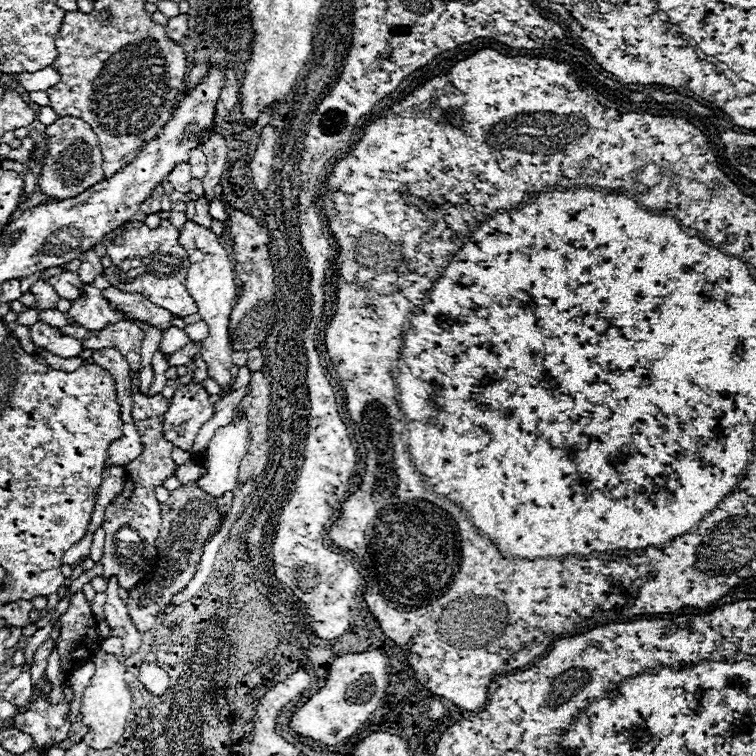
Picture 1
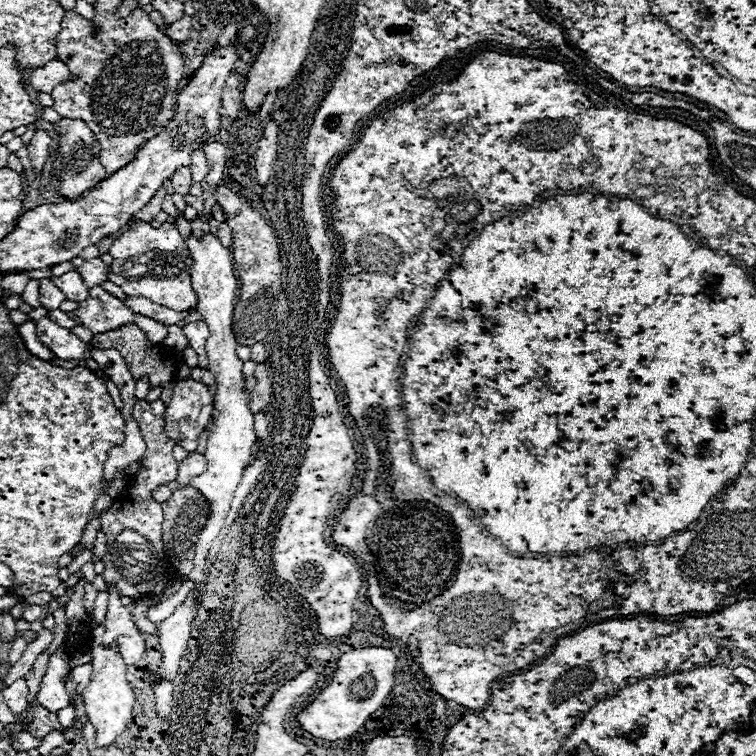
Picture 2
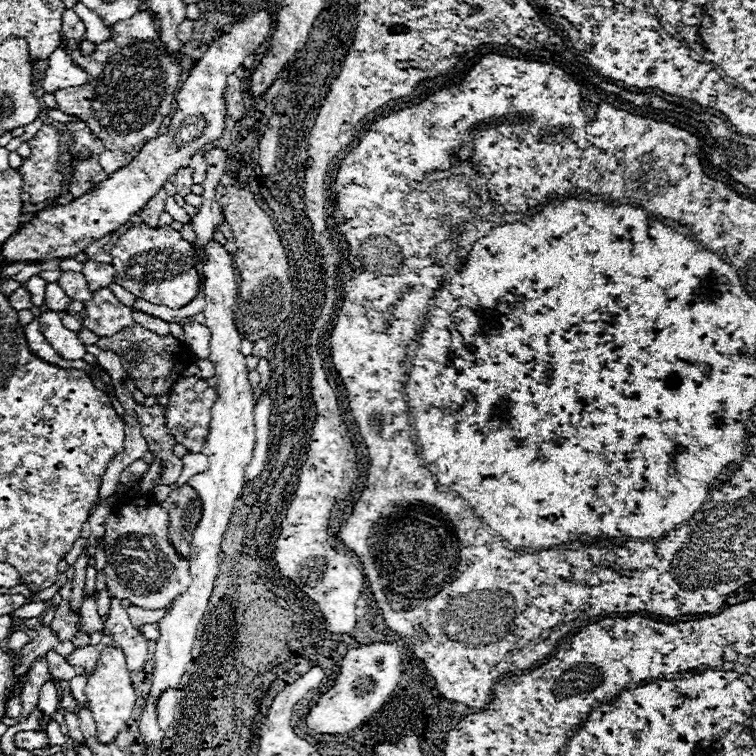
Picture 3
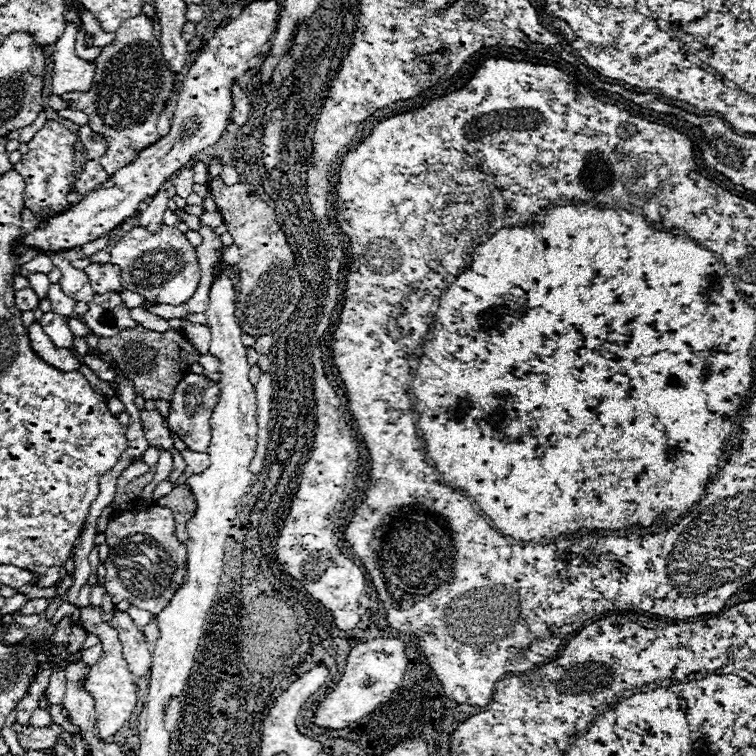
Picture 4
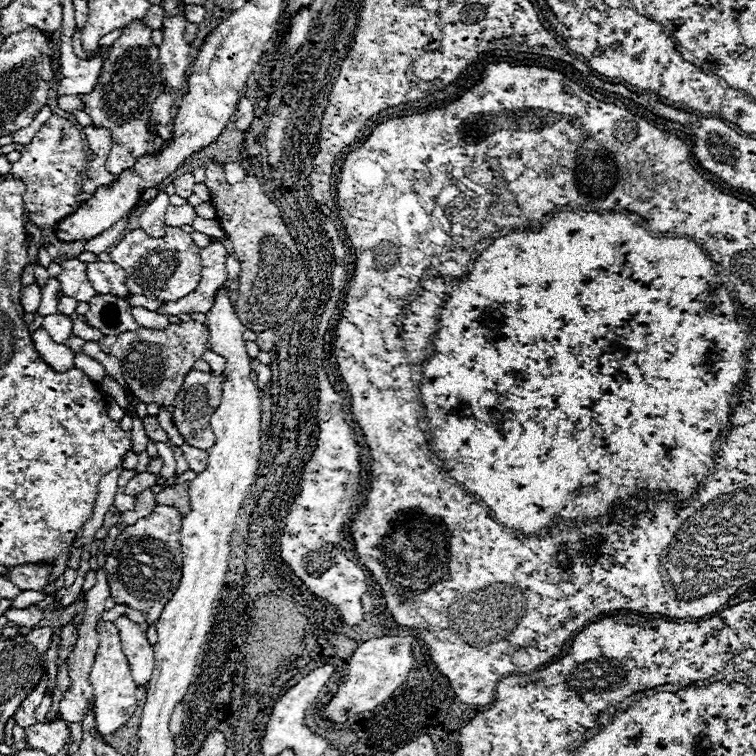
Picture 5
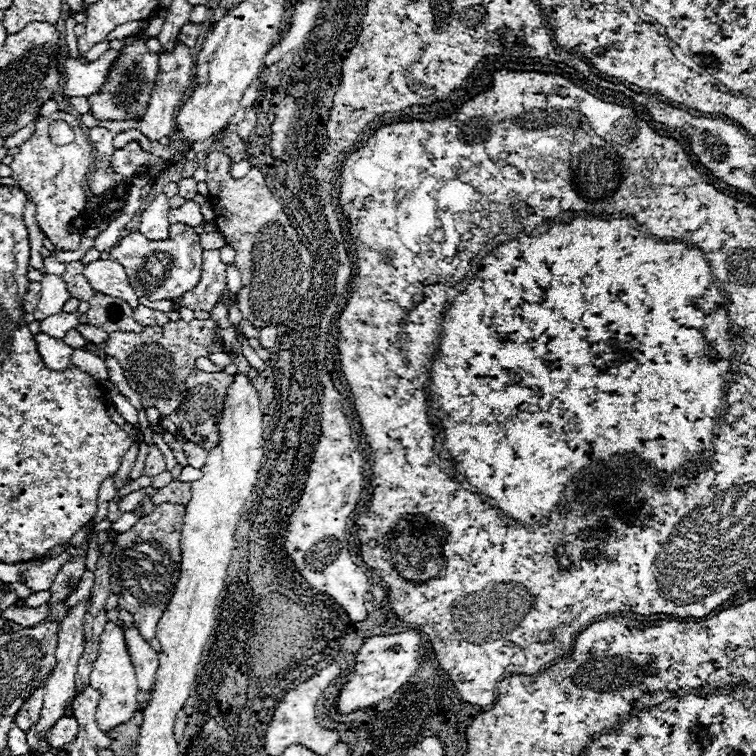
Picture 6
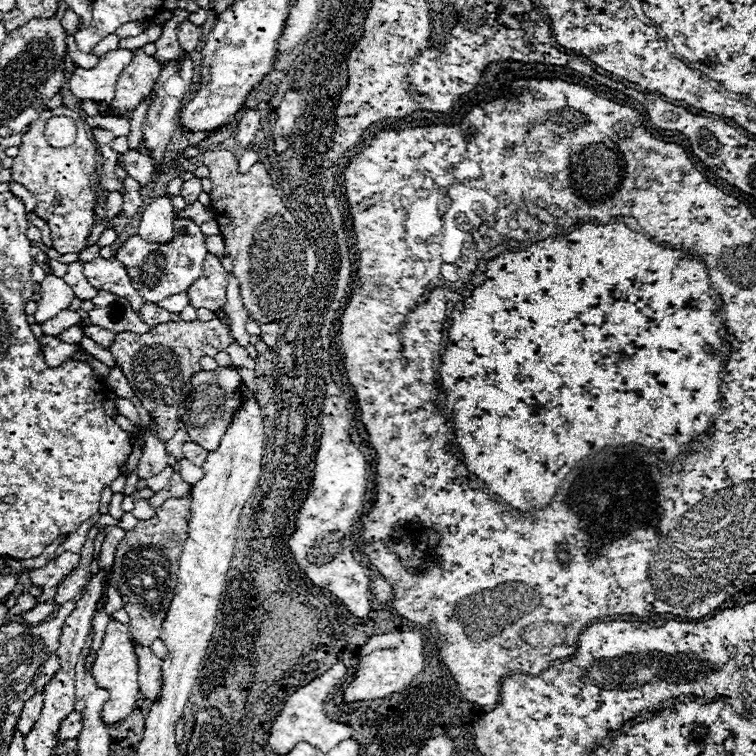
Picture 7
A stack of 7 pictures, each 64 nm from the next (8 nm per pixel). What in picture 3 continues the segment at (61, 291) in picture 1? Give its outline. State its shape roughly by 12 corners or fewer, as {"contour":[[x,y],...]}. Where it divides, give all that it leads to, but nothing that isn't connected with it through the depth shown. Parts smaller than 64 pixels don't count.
{"contour":[[62,272],[58,284],[72,300],[92,296],[82,272]]}

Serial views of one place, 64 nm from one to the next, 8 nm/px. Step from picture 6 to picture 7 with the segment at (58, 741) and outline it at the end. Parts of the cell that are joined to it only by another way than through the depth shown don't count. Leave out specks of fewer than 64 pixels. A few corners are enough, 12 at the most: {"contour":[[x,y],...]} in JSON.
{"contour":[[72,712],[58,730],[58,740],[76,738],[82,732],[82,714]]}

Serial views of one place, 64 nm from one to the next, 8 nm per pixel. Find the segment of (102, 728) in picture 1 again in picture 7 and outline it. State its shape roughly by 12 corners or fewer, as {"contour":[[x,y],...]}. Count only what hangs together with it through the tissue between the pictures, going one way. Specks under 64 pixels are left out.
{"contour":[[110,620],[92,672],[110,692],[106,724],[138,700],[138,658],[130,628]]}

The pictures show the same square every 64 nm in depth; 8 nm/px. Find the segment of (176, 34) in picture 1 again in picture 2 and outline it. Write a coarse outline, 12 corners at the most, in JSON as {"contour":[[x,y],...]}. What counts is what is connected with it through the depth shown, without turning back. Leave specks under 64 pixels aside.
{"contour":[[182,16],[166,28],[176,42],[188,40],[192,18]]}

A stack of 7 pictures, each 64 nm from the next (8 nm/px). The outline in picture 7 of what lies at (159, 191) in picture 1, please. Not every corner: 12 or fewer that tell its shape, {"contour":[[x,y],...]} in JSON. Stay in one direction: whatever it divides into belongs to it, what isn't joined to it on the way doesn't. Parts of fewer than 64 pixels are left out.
{"contour":[[160,196],[142,212],[138,236],[166,244],[176,212]]}

